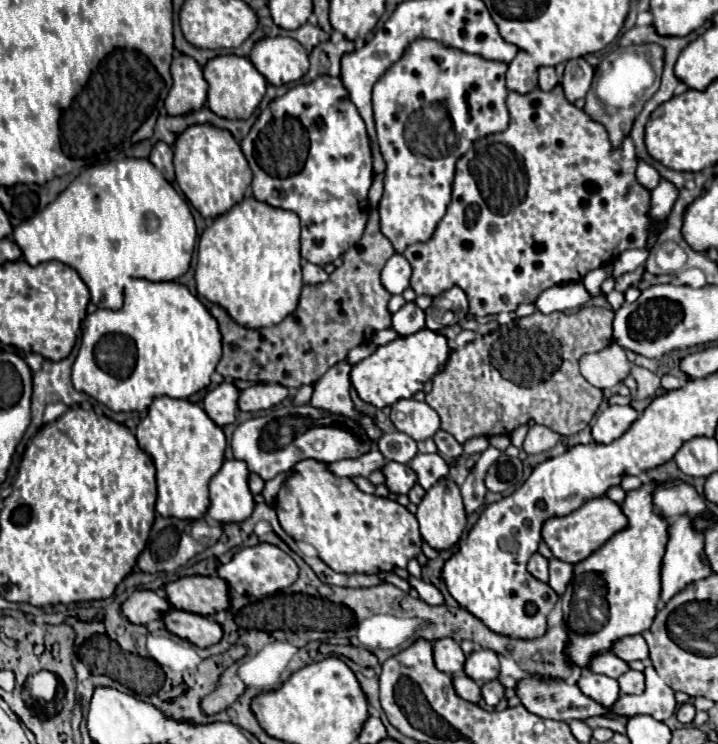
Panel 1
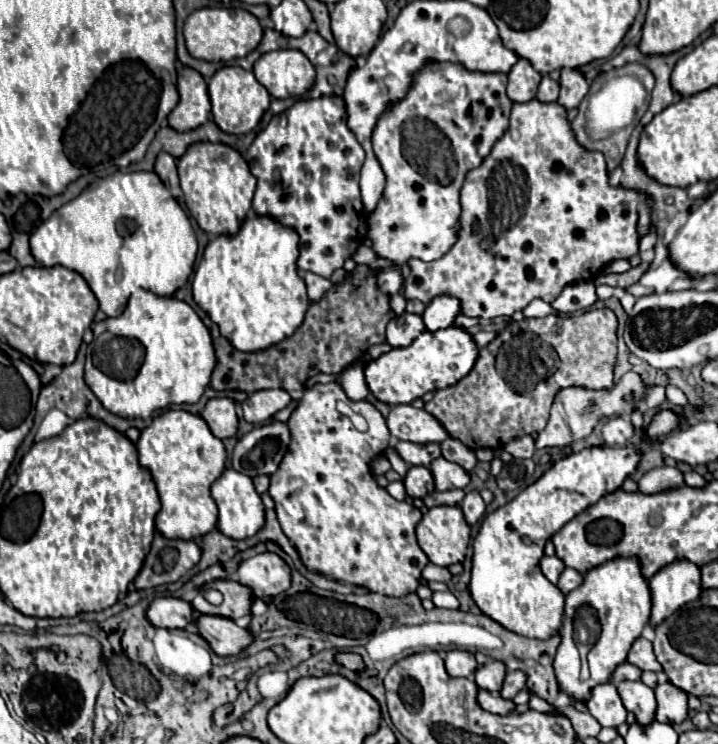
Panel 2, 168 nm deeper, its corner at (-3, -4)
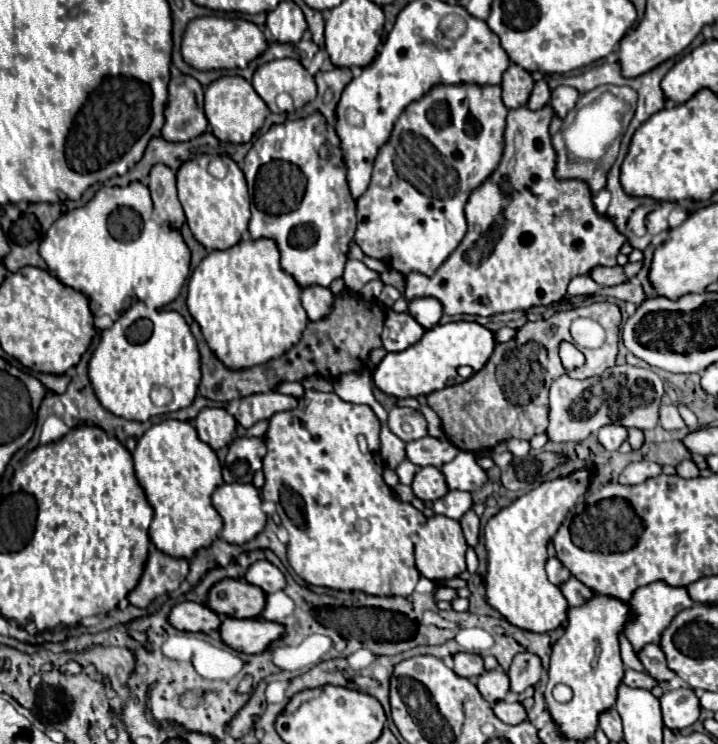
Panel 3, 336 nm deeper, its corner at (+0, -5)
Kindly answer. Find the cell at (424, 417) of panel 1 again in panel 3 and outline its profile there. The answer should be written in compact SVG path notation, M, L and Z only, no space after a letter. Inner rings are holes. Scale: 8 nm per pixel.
M394 406L388 412L388 428L404 442L412 442L418 438L428 436L428 424L426 418L412 408L400 408Z

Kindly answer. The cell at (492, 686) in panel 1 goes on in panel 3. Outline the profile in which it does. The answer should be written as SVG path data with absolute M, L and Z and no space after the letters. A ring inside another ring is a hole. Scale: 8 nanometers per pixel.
M522 652L514 656L514 662L508 670L508 678L510 678L510 692L520 694L524 692L528 686L534 686L542 676L542 666L540 666L540 658L536 654L530 652Z

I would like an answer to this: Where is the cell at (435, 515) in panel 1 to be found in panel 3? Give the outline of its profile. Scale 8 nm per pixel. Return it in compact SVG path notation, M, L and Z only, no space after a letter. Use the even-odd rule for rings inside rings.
M434 514L432 518L426 520L424 528L418 532L416 566L418 566L420 574L432 582L442 580L442 578L456 578L460 572L466 570L466 562L464 562L466 550L468 550L468 544L464 540L458 520Z

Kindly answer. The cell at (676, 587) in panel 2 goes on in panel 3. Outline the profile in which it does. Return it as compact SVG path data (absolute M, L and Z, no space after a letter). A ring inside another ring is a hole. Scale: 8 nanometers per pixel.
M662 580L658 582L652 582L648 586L642 586L634 592L634 596L630 598L630 604L632 604L632 610L634 614L638 612L638 618L634 618L632 622L626 624L624 628L624 634L626 638L632 642L634 650L640 650L644 644L650 644L650 642L658 642L660 640L660 634L664 632L664 628L670 624L672 616L676 616L680 610L684 608L690 608L694 602L692 598L688 596L686 588L684 586L670 586Z

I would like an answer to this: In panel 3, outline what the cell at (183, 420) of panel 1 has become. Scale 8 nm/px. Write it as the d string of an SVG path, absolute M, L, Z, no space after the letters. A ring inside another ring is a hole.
M162 420L148 428L134 450L134 470L154 508L150 540L160 552L192 558L196 550L212 544L222 530L222 518L214 510L210 496L222 484L220 460L216 452L198 438L196 428L182 420Z

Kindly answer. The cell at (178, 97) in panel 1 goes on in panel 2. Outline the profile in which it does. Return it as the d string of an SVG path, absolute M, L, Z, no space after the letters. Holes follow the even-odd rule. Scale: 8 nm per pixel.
M183 67L177 75L179 103L169 113L169 125L175 131L191 131L209 121L211 101L207 95L207 83L195 69Z

